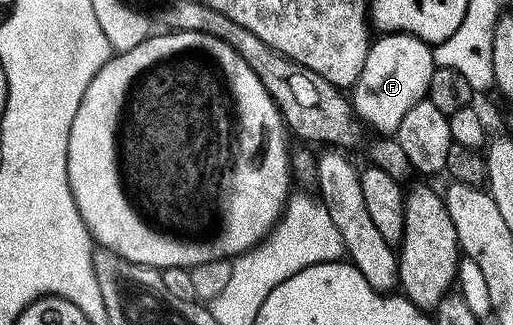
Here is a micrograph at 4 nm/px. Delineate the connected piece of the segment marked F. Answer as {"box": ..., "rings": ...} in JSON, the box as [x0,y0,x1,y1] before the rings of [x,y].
{"box":[351,32,435,136],"rings":[[[404,32],[384,34],[378,39],[370,45],[363,72],[351,88],[351,105],[353,113],[370,131],[378,130],[378,135],[393,136],[407,112],[411,112],[411,108],[429,93],[435,69],[433,46]]]}

